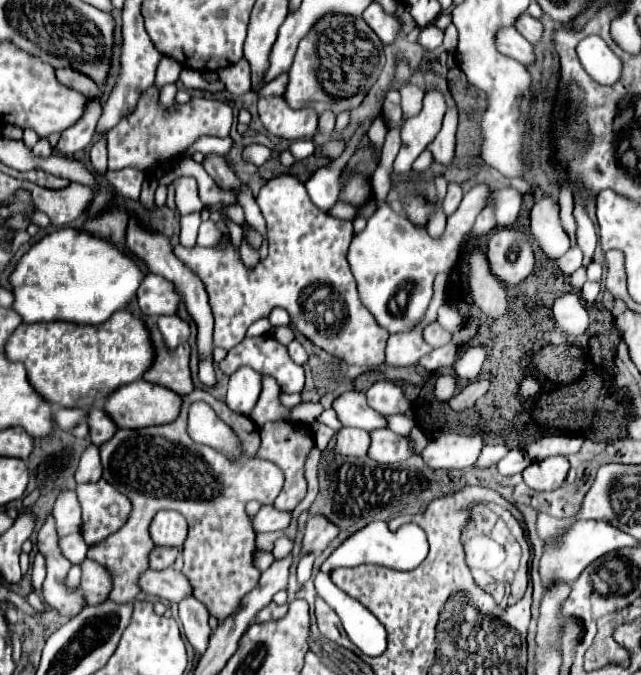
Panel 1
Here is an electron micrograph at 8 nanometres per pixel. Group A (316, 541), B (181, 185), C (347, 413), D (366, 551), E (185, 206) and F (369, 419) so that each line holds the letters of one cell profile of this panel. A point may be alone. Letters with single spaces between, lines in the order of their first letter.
A
B E
C F
D

